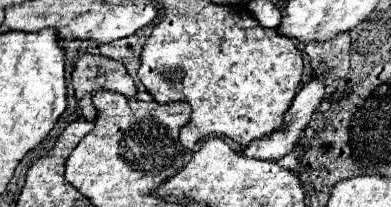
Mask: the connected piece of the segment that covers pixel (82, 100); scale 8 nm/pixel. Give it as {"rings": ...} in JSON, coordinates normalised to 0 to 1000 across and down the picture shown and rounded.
{"rings":[[[210,271],[184,348],[184,415],[194,444],[194,483],[205,541],[220,580],[246,570],[246,512],[235,502],[235,444],[246,435],[286,435],[322,473],[348,473],[353,435],[343,386],[312,300],[271,280],[271,271]]]}

